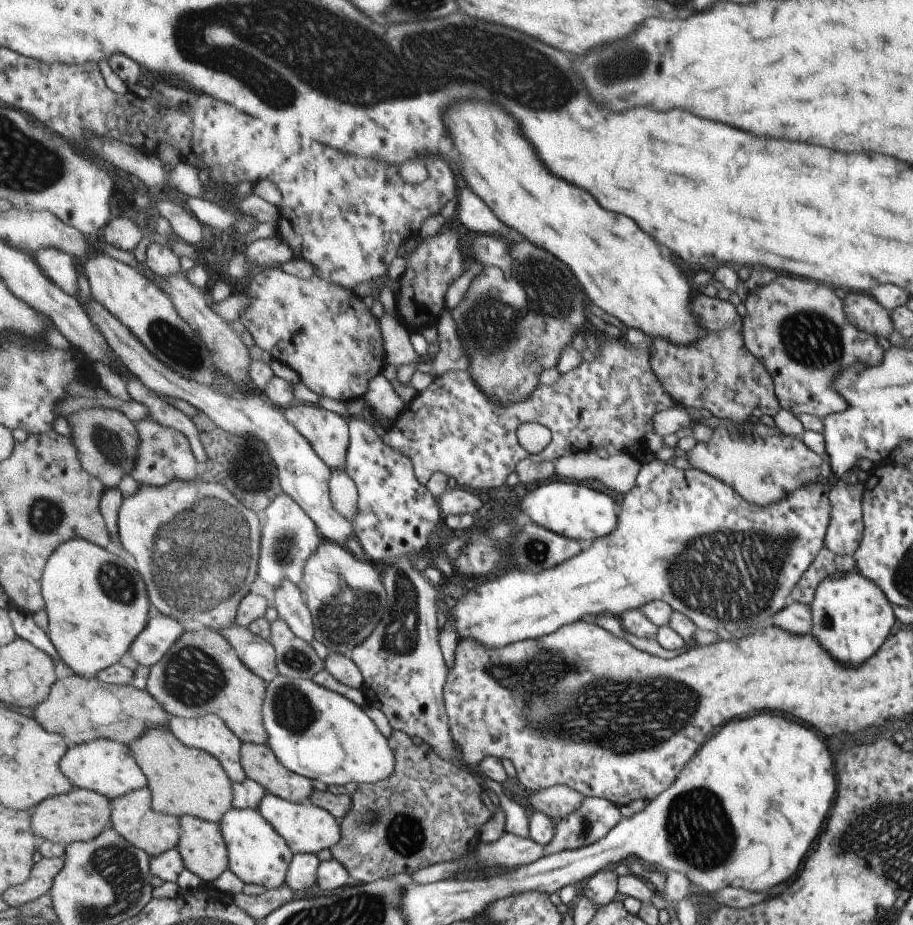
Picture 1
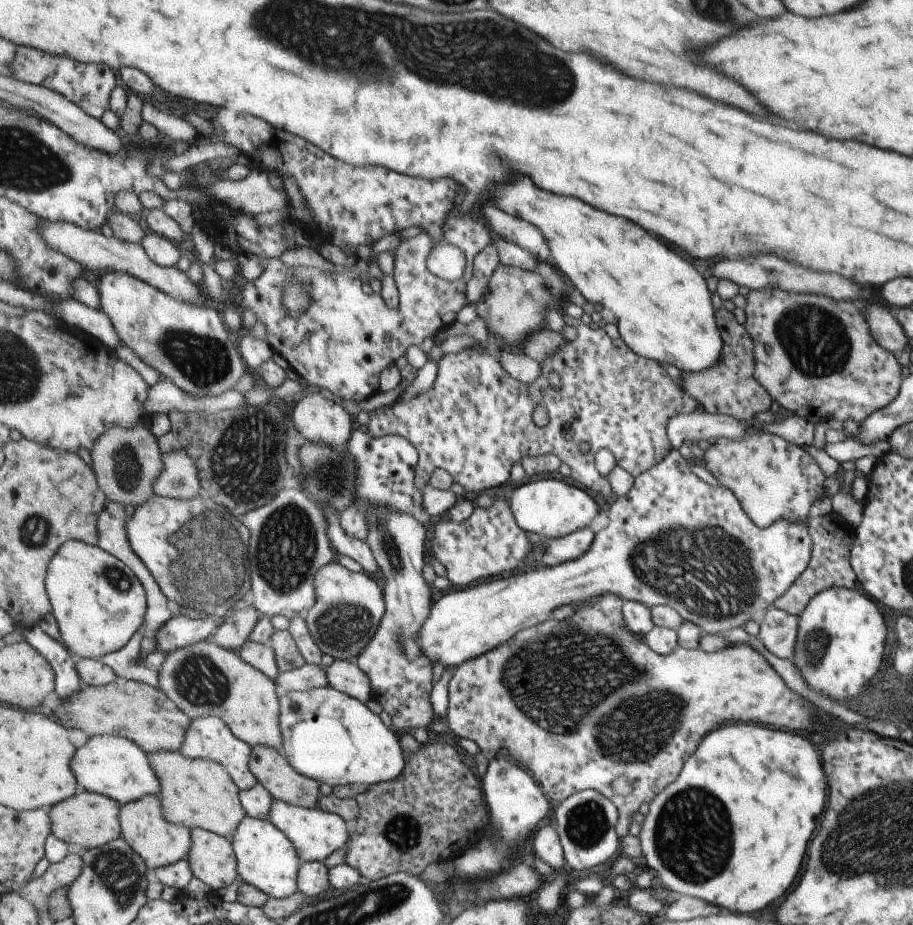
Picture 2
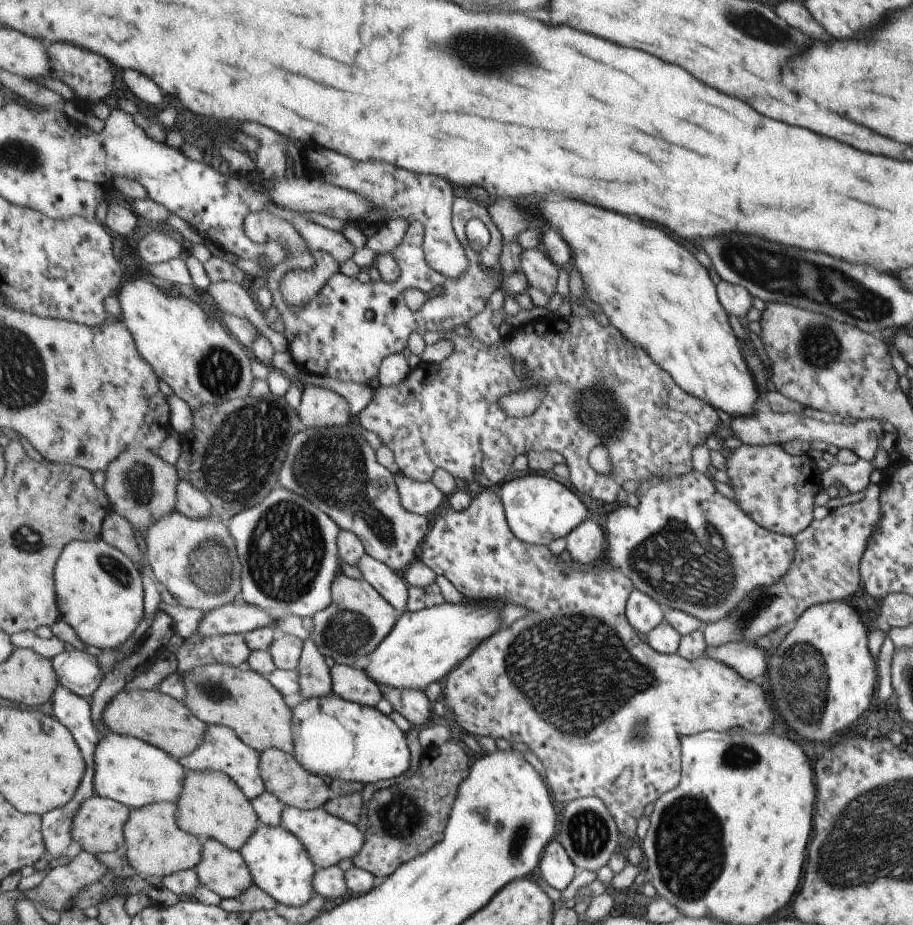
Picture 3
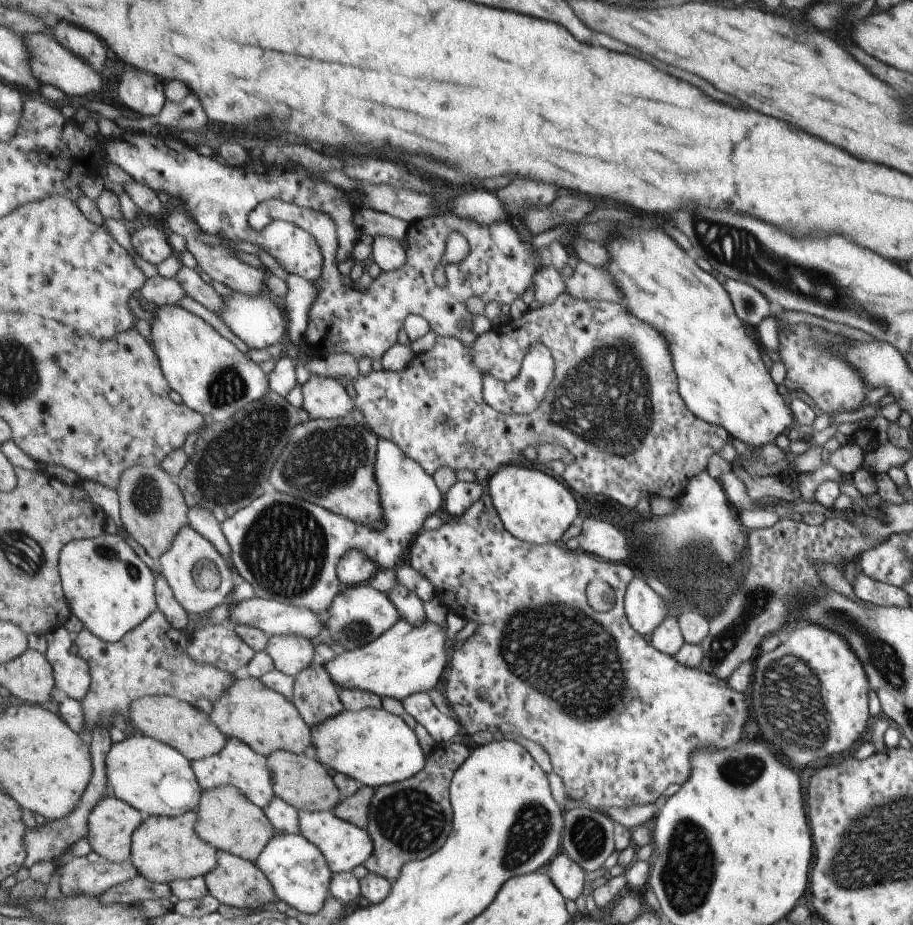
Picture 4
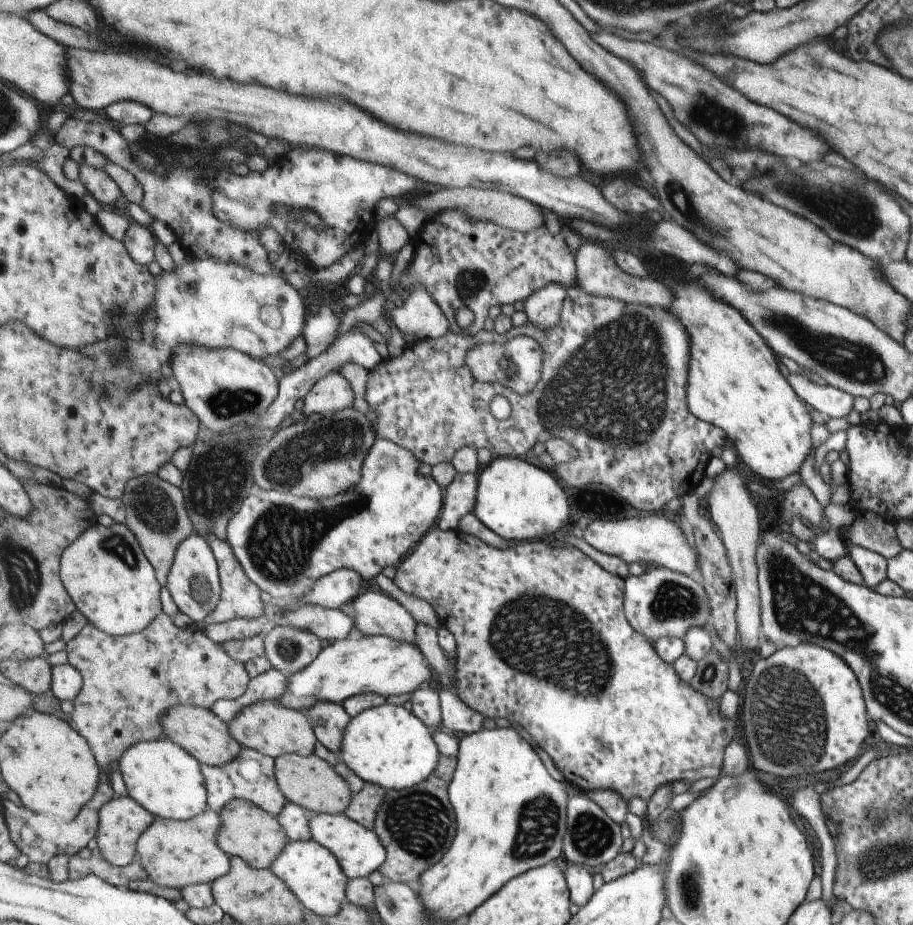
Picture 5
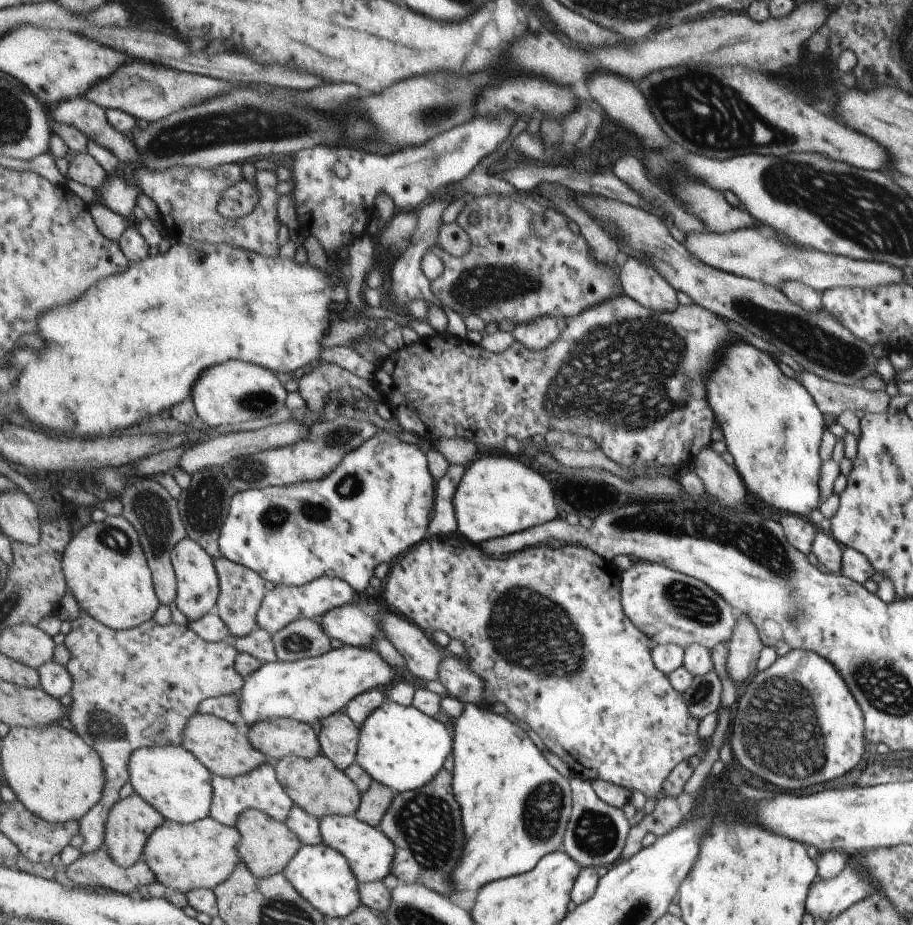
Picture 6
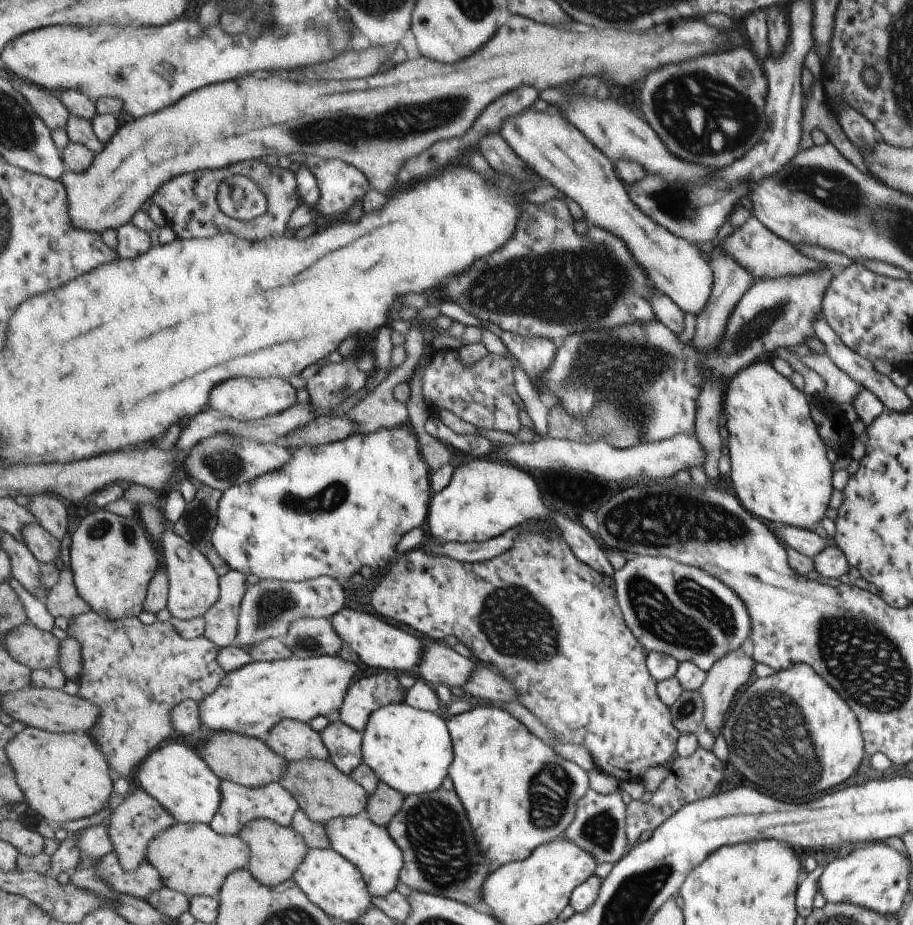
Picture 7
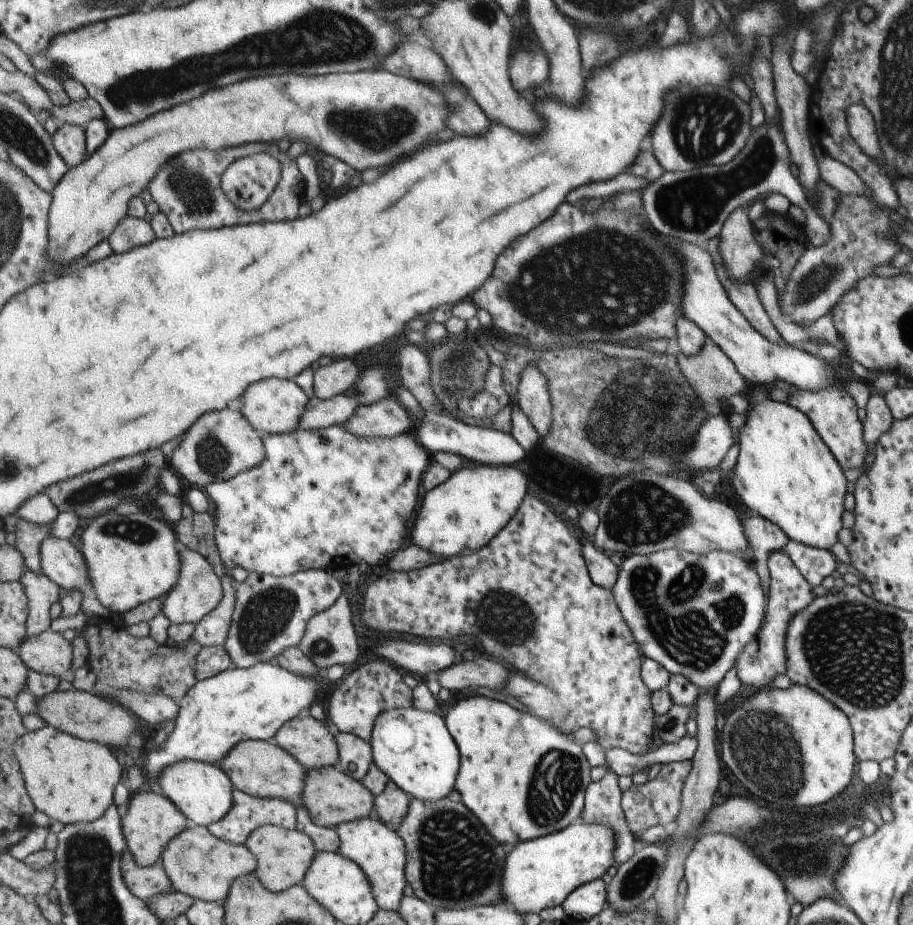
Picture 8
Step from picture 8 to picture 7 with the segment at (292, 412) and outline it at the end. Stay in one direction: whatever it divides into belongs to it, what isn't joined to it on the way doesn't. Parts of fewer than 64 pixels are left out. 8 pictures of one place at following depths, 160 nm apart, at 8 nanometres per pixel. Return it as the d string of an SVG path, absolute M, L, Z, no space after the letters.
M233 378L227 380L223 386L219 384L213 388L213 396L209 400L209 407L223 413L227 417L233 417L240 421L256 421L268 416L287 411L297 404L297 390L283 378L267 378L267 380L249 380L249 378Z

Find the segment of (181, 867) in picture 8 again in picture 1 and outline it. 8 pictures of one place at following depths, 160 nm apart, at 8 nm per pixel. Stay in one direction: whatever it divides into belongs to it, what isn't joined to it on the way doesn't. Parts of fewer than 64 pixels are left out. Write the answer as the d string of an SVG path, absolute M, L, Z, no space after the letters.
M149 786L138 788L119 795L112 800L111 828L124 836L130 844L137 845L148 852L149 856L159 856L180 843L181 823L180 817L157 811L152 805L152 790Z

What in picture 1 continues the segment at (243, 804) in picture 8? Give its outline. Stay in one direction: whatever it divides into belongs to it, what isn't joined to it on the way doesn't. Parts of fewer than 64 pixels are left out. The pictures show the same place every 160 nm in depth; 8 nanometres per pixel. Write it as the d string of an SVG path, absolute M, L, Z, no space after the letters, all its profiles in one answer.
M216 714L195 718L171 716L167 726L186 745L206 750L216 756L234 783L243 782L248 777L240 759L244 742L220 716Z

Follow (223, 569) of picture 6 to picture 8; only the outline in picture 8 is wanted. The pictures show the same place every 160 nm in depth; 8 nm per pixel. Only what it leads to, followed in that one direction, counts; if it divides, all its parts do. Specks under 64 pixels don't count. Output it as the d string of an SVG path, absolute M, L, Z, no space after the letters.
M229 574L223 575L221 580L224 590L221 604L197 624L197 630L194 632L193 639L204 647L224 646L232 627L239 584Z

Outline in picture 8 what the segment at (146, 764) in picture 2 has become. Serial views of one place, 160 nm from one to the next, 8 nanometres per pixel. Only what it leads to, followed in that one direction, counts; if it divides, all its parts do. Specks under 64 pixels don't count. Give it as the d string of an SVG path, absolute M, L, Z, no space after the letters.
M193 759L177 761L167 767L158 778L158 785L162 794L173 800L190 823L206 827L228 815L234 803L233 791L236 790L228 773L219 764Z

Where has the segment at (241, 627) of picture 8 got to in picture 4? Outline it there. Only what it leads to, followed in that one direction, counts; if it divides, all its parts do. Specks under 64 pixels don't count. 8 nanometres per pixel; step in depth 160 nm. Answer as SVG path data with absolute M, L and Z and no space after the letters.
M359 549L347 552L338 568L341 587L363 584L379 570L378 564Z

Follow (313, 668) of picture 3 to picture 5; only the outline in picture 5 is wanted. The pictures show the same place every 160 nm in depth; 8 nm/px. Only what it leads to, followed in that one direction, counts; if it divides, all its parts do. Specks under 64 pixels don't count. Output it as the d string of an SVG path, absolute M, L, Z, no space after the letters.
M317 701L312 708L308 708L306 714L312 721L318 740L339 761L344 734L348 724L352 722L352 716L347 712L344 703Z

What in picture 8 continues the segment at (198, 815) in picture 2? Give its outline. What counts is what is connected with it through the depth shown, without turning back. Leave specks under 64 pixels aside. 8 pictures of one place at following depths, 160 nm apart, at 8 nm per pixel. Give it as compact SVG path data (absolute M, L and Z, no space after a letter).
M263 825L249 835L245 846L256 856L258 867L255 874L266 889L281 892L295 885L303 885L318 850L313 839L297 829L286 829L277 825Z

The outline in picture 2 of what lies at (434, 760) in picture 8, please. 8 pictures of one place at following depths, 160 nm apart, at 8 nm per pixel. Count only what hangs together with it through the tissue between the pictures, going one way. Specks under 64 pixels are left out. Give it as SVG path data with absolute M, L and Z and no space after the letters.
M319 687L304 691L286 691L280 696L280 727L284 743L281 751L292 767L302 775L333 786L345 784L379 784L394 780L405 768L399 732L387 728L376 712L358 698L345 694L335 687Z

